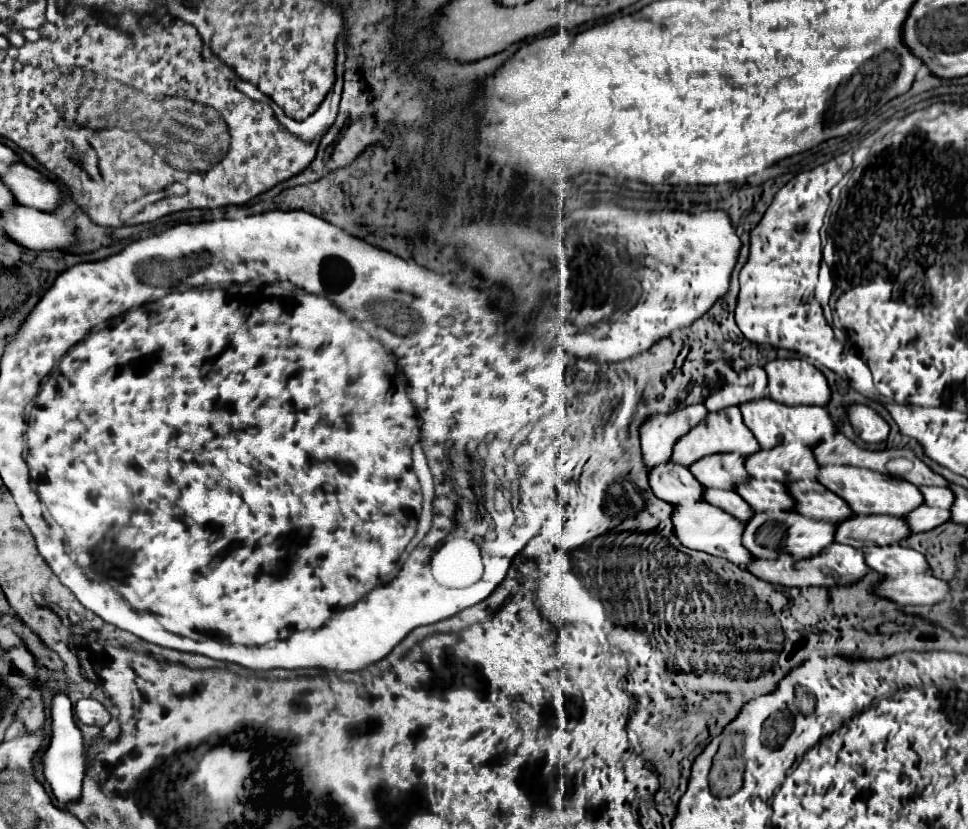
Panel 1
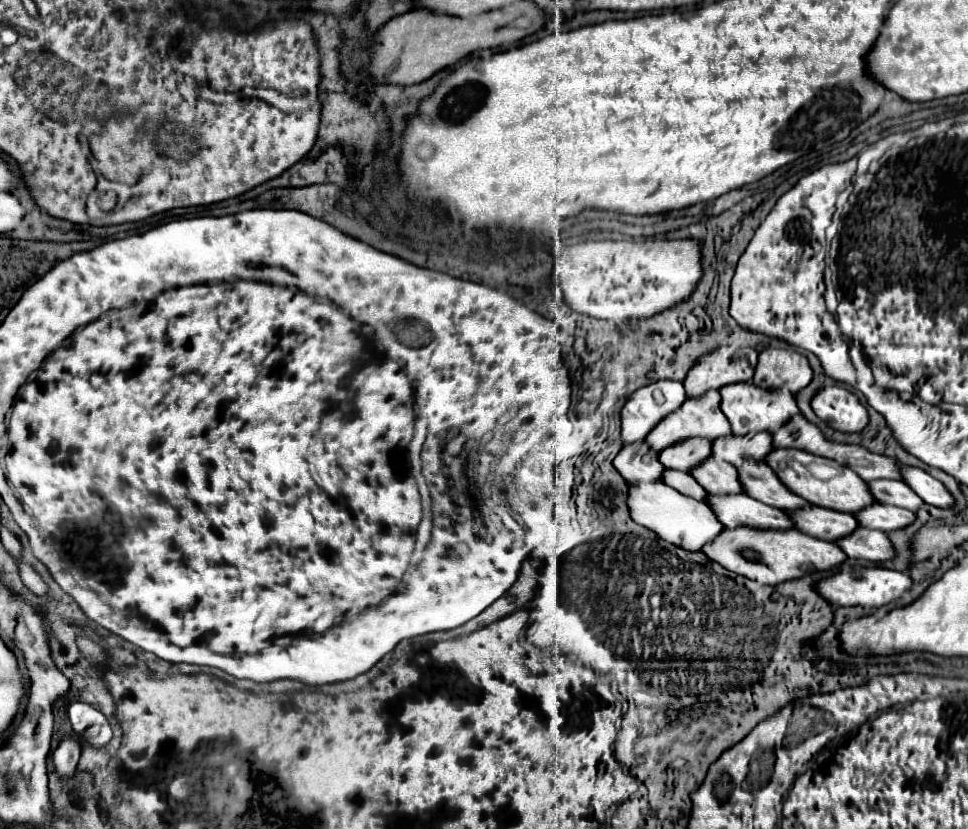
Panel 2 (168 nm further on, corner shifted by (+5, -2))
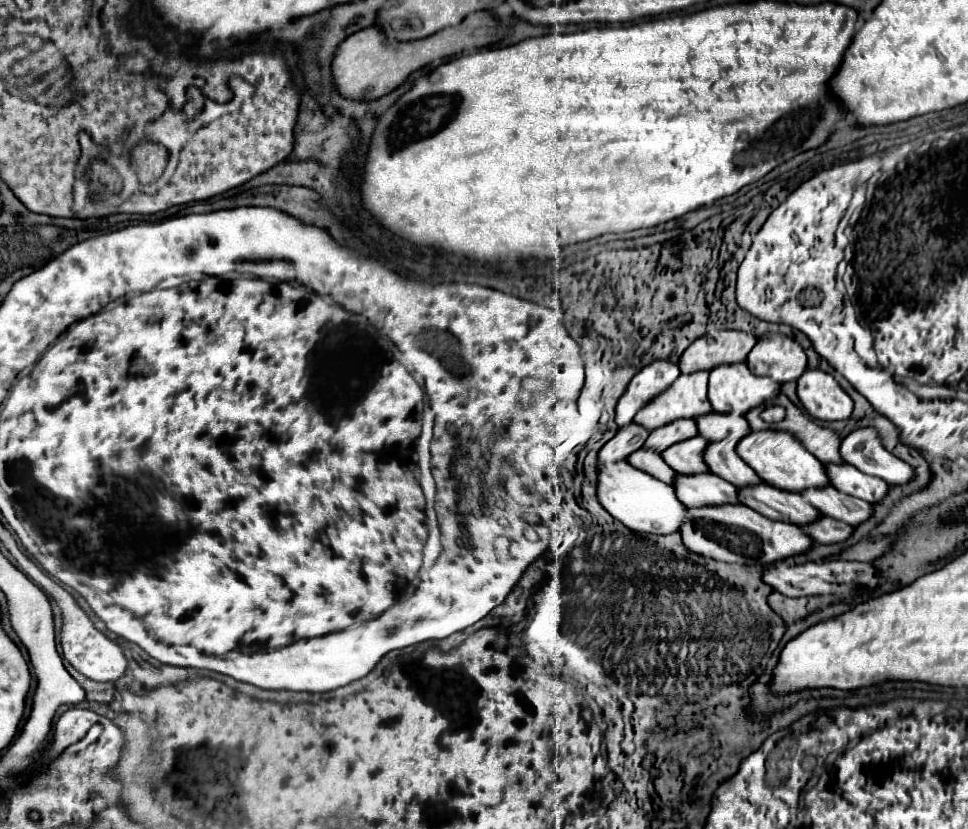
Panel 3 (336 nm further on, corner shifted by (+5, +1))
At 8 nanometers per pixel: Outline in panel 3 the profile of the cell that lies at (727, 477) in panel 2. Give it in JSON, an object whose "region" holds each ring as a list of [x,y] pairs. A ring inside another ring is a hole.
{"region":[[[696,435],[664,449],[662,459],[676,473],[702,473],[706,471],[706,463],[702,463],[702,447],[706,447],[706,439],[702,439],[702,435]]]}

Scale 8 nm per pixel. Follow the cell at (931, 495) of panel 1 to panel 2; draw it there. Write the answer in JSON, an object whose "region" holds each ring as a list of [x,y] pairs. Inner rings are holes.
{"region":[[[872,480],[870,486],[880,504],[902,506],[902,508],[908,508],[914,512],[926,504],[910,486],[906,486],[904,482],[898,482],[898,480]]]}

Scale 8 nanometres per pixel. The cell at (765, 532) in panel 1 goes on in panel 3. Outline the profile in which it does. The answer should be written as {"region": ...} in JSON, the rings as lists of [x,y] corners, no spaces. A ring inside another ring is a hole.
{"region":[[[710,471],[694,475],[676,473],[672,487],[678,501],[686,507],[704,507],[706,503],[738,503],[736,487]]]}

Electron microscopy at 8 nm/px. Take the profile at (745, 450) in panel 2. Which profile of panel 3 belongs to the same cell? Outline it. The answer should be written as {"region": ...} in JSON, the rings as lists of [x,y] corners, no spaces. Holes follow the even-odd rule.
{"region":[[[706,413],[706,415],[698,415],[696,427],[698,433],[706,439],[706,441],[714,441],[714,439],[734,439],[740,441],[744,435],[750,433],[748,423],[742,421],[740,427],[738,423],[734,423],[734,419],[744,419],[742,415],[722,415],[722,413]]]}

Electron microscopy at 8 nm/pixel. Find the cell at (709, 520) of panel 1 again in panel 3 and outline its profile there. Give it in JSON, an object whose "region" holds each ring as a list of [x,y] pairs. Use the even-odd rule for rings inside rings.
{"region":[[[626,461],[598,465],[596,497],[598,497],[598,503],[614,519],[618,519],[628,529],[638,533],[668,535],[672,531],[678,531],[678,523],[682,523],[682,511],[686,511],[686,507],[678,503],[672,485],[662,483],[654,479],[652,475],[646,475],[644,471],[638,471],[636,467],[630,467],[630,463]]]}

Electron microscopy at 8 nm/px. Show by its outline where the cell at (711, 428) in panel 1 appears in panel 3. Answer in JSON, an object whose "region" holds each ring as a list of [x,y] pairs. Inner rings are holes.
{"region":[[[706,371],[680,375],[670,387],[666,387],[652,401],[648,401],[636,413],[634,421],[652,431],[654,427],[662,427],[662,423],[670,423],[680,417],[694,419],[698,415],[710,413],[712,407],[706,397],[706,381]]]}

